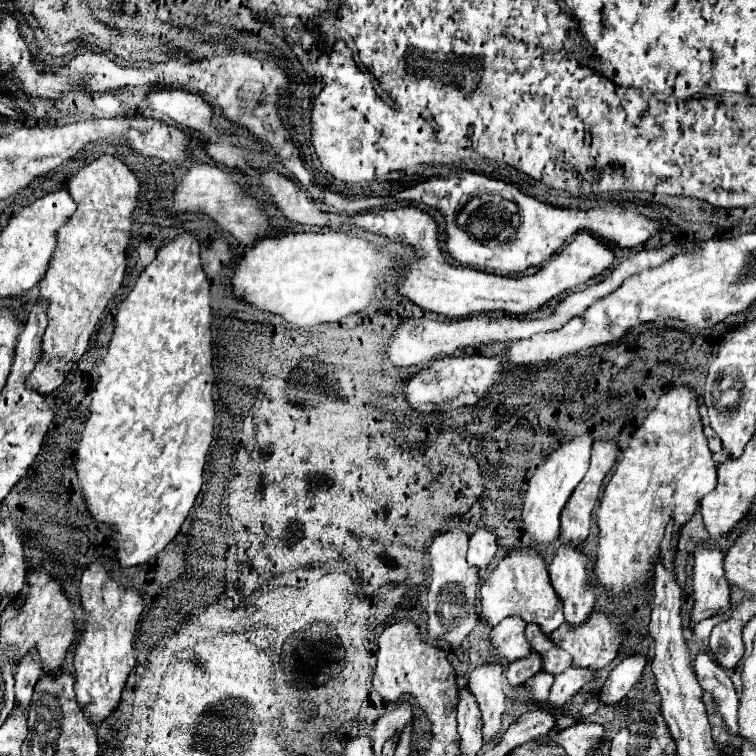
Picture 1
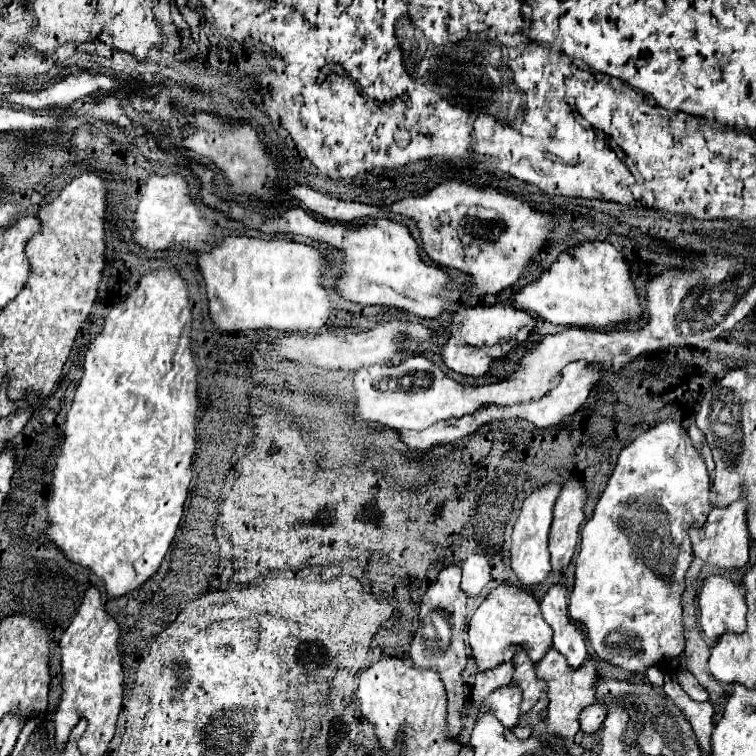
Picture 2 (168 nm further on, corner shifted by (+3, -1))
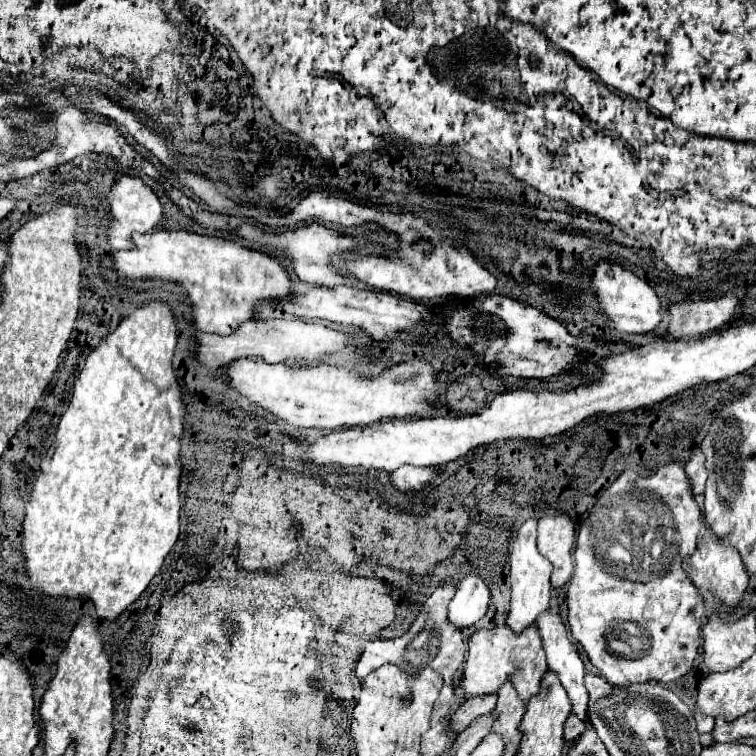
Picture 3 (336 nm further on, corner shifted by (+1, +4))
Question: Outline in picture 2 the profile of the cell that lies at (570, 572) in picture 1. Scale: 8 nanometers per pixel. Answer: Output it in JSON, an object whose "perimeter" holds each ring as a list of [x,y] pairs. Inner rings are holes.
{"perimeter":[[[562,583],[550,585],[550,589],[540,601],[540,607],[542,607],[542,617],[554,631],[552,645],[560,653],[566,653],[566,659],[572,667],[578,667],[582,659],[586,659],[588,649],[586,649],[584,631],[570,619],[568,605],[566,605],[568,601],[566,593],[568,591]]]}

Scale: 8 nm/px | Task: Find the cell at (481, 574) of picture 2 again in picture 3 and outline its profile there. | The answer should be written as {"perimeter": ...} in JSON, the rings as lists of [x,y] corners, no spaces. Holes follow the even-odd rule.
{"perimeter":[[[466,576],[450,602],[448,622],[460,630],[474,628],[488,610],[490,588],[478,576]]]}

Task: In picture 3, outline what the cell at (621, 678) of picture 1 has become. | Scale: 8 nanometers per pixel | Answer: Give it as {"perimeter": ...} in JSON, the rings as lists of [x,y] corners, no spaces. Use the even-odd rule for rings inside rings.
{"perimeter":[[[568,716],[566,724],[564,724],[564,742],[576,740],[582,730],[584,730],[584,722],[576,720],[576,716]]]}

